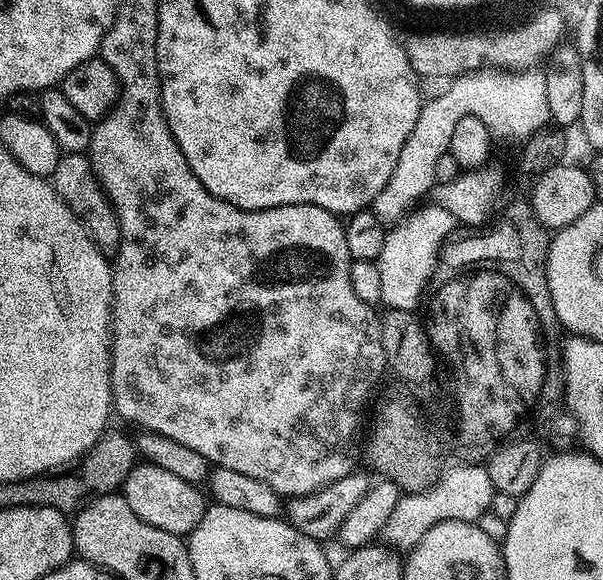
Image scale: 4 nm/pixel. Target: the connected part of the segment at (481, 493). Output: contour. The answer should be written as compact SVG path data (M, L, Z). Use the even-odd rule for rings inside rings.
M477 464L471 469L456 469L444 476L441 485L425 489L422 493L407 493L401 495L395 503L395 509L382 527L380 540L390 550L408 551L414 549L423 539L423 535L435 527L435 523L443 521L471 521L476 523L479 515L489 512L489 504L494 495L491 475L487 475L484 464Z

